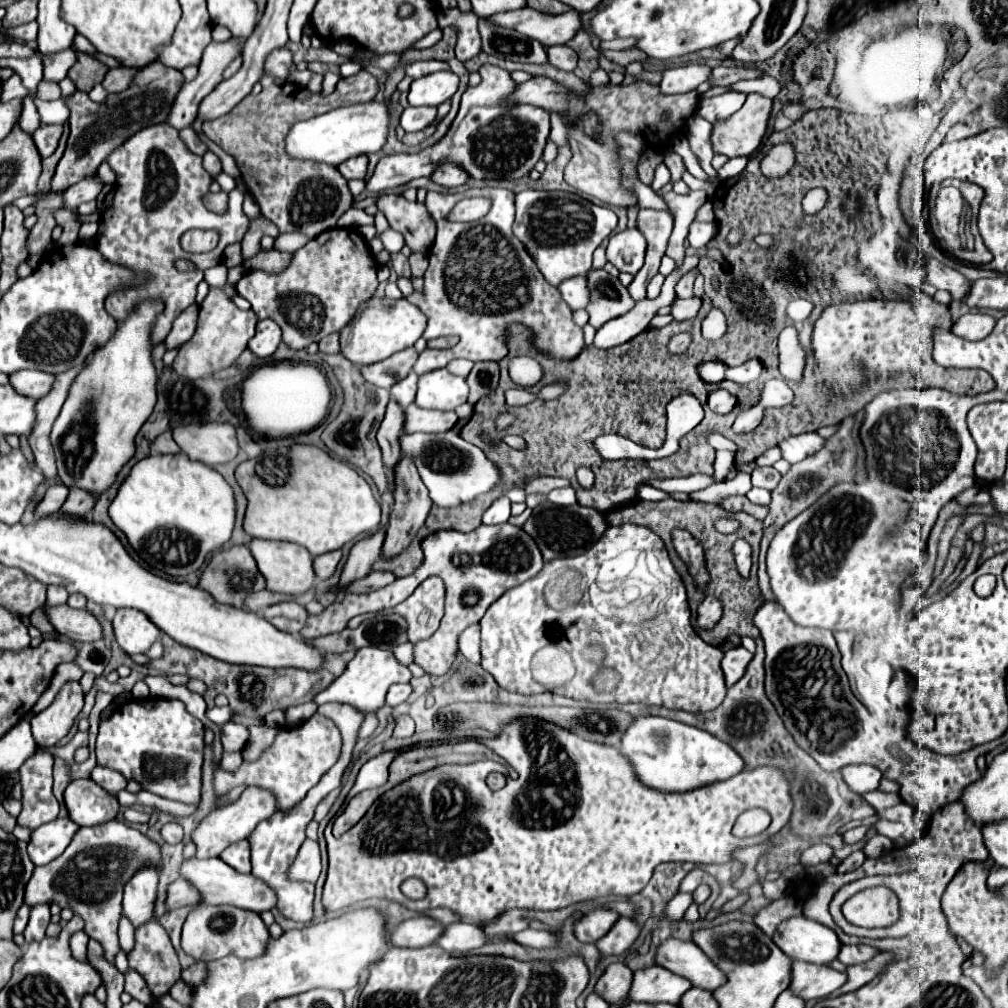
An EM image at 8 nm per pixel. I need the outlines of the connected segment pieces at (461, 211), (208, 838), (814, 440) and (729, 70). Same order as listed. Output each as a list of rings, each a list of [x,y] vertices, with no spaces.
[[[477,197],[473,199],[463,199],[449,215],[451,221],[477,221],[489,211],[489,201],[481,201]]]
[[[247,787],[235,803],[219,807],[209,817],[205,817],[201,821],[201,825],[195,829],[193,841],[199,841],[197,843],[197,857],[199,859],[219,857],[225,847],[229,847],[235,841],[247,839],[251,835],[251,831],[257,827],[257,823],[269,819],[275,811],[277,811],[277,799],[273,799],[273,791],[261,791],[261,787]]]
[[[803,433],[803,435],[789,437],[789,439],[781,441],[779,447],[783,451],[783,459],[787,459],[789,463],[797,463],[797,461],[817,453],[825,445],[825,441],[827,439],[817,433]]]
[[[715,67],[709,79],[713,85],[733,85],[741,79],[757,79],[761,75],[765,75],[765,71],[753,67]]]

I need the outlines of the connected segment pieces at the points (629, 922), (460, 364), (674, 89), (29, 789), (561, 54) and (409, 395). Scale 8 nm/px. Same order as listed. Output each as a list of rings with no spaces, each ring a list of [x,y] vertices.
[[[619,917],[617,923],[611,927],[611,931],[597,941],[597,947],[603,955],[619,955],[633,945],[633,941],[639,937],[639,931],[641,929],[635,919]]]
[[[455,359],[449,362],[446,368],[451,373],[466,378],[469,375],[471,369],[473,368],[473,365],[474,363],[469,360]]]
[[[685,65],[685,67],[675,67],[675,69],[667,69],[663,73],[663,79],[659,83],[661,93],[669,95],[669,93],[687,93],[697,89],[707,77],[709,77],[711,67],[707,65]]]
[[[37,751],[21,767],[21,787],[23,787],[23,809],[17,823],[23,827],[37,829],[59,815],[59,803],[51,793],[51,769],[53,757],[47,751]]]
[[[551,45],[547,47],[547,59],[551,65],[563,71],[573,71],[577,67],[577,53],[569,45]]]
[[[411,371],[409,375],[407,375],[407,379],[401,379],[399,383],[395,383],[393,385],[393,389],[391,389],[391,397],[405,409],[405,407],[409,407],[413,401],[415,401],[415,393],[417,393],[417,375]]]

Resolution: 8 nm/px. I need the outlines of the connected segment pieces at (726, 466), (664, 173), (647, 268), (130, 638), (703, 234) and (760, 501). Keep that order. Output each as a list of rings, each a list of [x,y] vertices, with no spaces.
[[[718,450],[714,461],[714,477],[717,482],[733,479],[737,474],[734,456],[730,451]]]
[[[661,163],[661,165],[655,169],[655,179],[653,179],[653,183],[651,183],[651,189],[653,189],[653,191],[659,191],[665,183],[669,183],[669,169]]]
[[[645,209],[645,211],[639,211],[639,215],[637,215],[637,229],[645,235],[647,253],[645,253],[645,265],[639,269],[633,283],[629,285],[629,293],[633,295],[635,301],[645,297],[647,279],[657,275],[661,257],[667,249],[667,239],[673,229],[673,219],[665,211]]]
[[[117,609],[113,617],[113,633],[123,651],[145,653],[157,639],[159,627],[151,623],[151,619],[137,609]]]
[[[695,221],[691,225],[691,247],[695,247],[695,249],[705,247],[705,243],[709,243],[713,237],[713,229],[715,229],[713,223],[697,223]]]
[[[753,487],[753,489],[747,493],[747,499],[751,499],[751,501],[757,503],[757,505],[769,505],[771,493],[769,493],[767,489],[757,489],[757,487]]]

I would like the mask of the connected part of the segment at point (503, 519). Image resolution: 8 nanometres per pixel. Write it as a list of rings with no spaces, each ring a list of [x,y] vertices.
[[[501,497],[485,511],[483,523],[485,525],[501,525],[501,523],[507,523],[509,517],[511,517],[511,501],[507,497]]]

